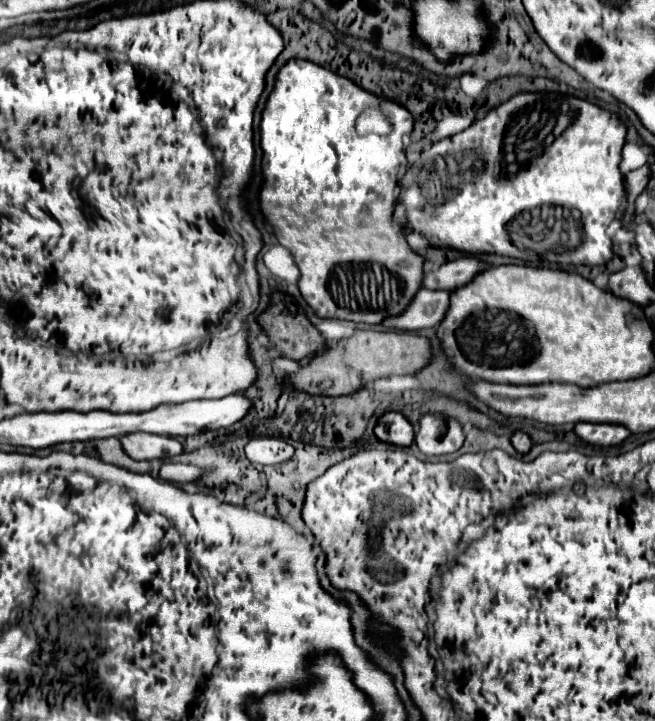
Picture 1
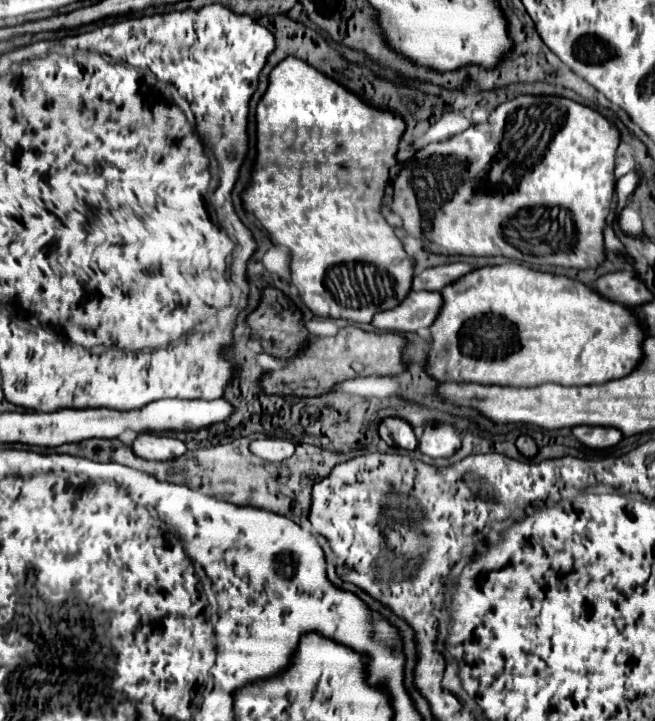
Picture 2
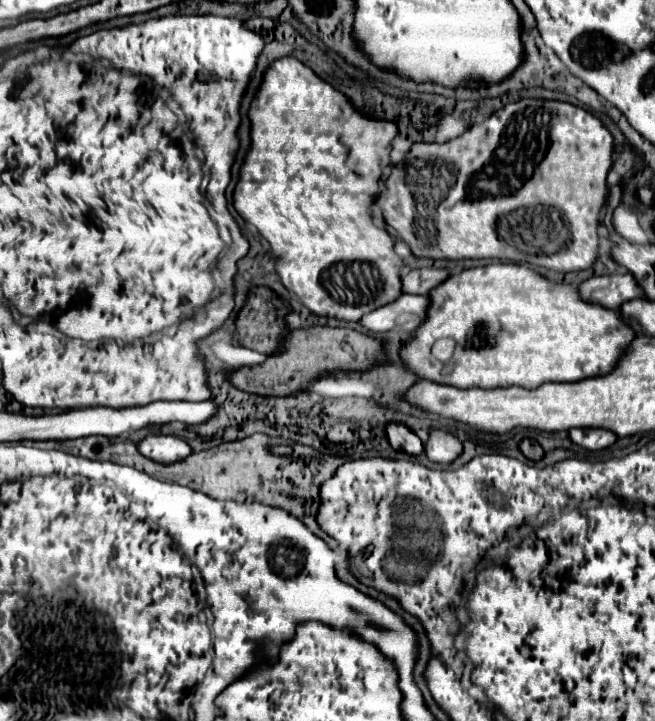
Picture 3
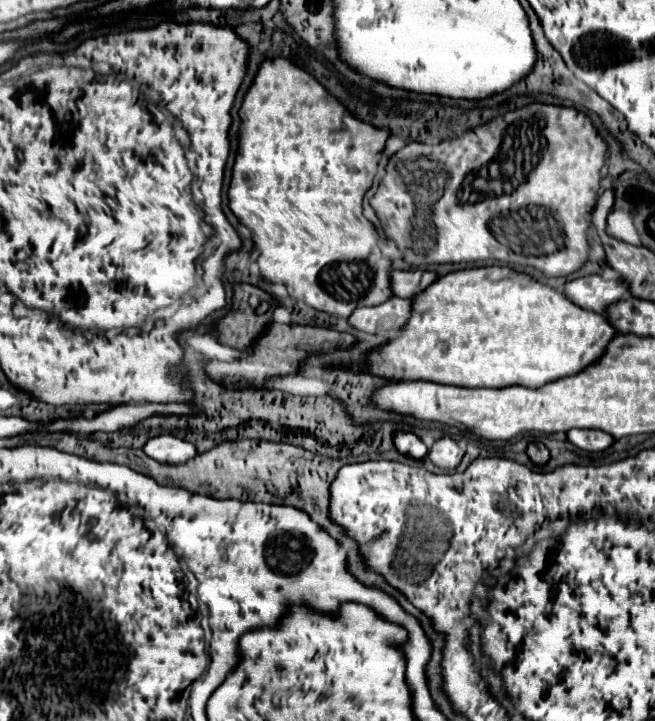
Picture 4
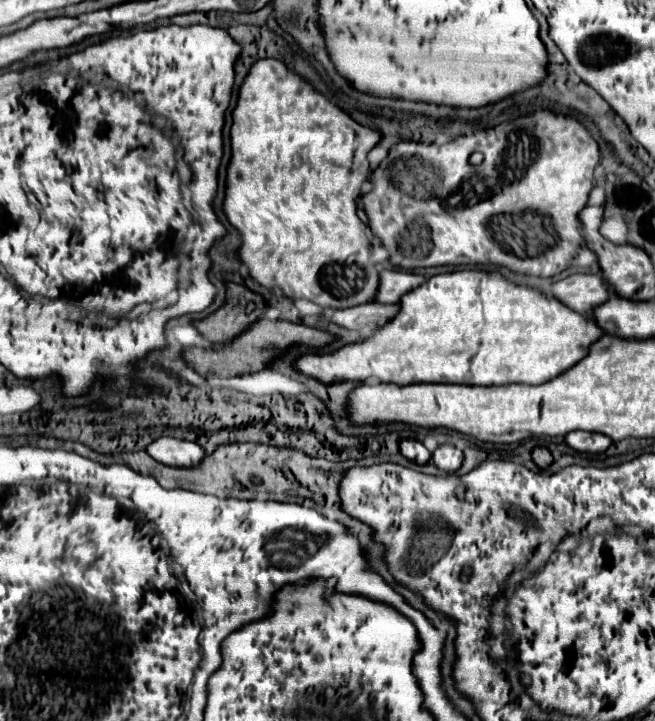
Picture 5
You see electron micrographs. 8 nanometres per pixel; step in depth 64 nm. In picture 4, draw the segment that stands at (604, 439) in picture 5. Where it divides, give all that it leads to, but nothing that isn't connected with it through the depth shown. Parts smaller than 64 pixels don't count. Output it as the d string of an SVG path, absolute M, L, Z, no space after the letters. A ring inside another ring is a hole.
M570 430L568 432L568 440L578 446L580 450L588 450L588 452L602 452L606 450L614 438L610 438L608 432L602 430Z

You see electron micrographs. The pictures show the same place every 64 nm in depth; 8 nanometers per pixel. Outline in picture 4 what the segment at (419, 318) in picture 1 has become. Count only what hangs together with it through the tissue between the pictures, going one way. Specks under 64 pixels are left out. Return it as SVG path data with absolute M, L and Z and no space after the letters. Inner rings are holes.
M392 298L376 308L360 308L356 310L348 322L362 332L368 334L384 334L396 328L402 328L410 318L412 300L410 298Z

